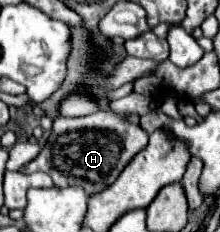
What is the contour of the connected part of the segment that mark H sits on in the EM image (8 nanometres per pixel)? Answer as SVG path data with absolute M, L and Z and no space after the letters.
M94 112L80 118L56 118L42 152L20 170L26 174L46 172L56 188L80 186L88 196L92 196L114 184L124 166L142 152L146 144L148 134L140 126L124 122L120 114Z

